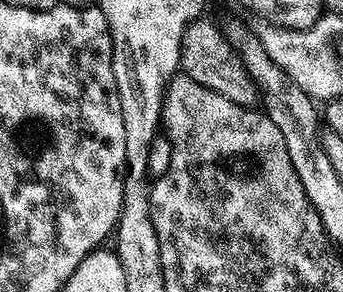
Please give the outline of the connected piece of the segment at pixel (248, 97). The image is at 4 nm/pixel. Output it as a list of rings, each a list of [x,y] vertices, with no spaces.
[[[208,18],[194,20],[187,25],[181,38],[181,54],[179,66],[182,75],[193,78],[201,86],[213,90],[230,101],[237,102],[243,107],[254,105],[257,100],[257,89],[251,81],[251,75],[245,70],[241,58],[236,54],[231,43],[227,41],[224,29],[219,28]]]

